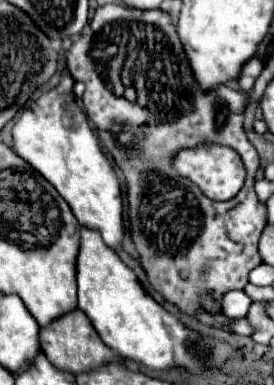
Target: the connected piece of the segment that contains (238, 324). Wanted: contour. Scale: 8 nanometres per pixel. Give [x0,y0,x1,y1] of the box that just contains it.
[229,318,253,336]

